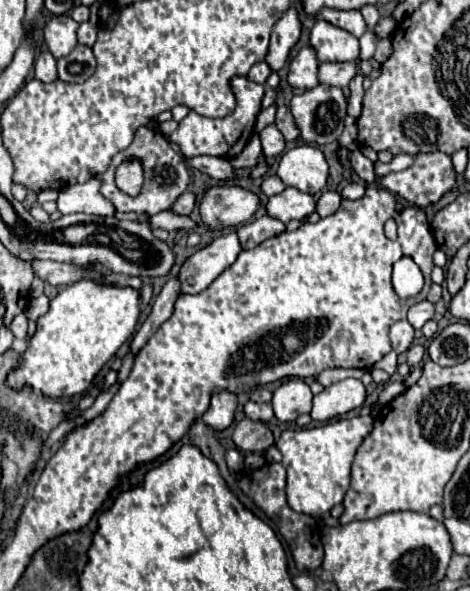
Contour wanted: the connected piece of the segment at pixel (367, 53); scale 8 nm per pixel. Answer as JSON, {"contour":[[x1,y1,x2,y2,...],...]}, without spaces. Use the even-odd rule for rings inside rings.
{"contour":[[368,30,360,38,360,56,358,56,358,60,370,60,374,56,374,50,376,50,376,36]]}

